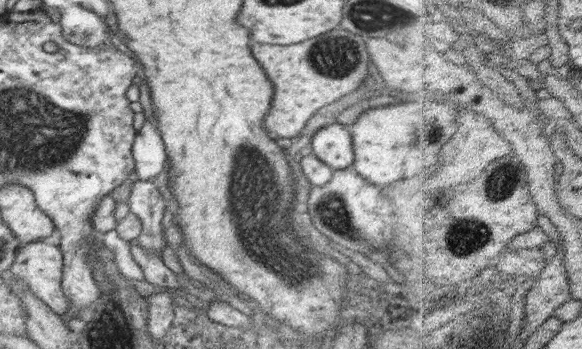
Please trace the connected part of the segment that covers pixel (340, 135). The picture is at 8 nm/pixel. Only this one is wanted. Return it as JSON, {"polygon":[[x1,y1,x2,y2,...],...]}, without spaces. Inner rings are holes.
{"polygon":[[343,125,319,128,312,136,312,153,334,170,348,168,354,162,352,137]]}

